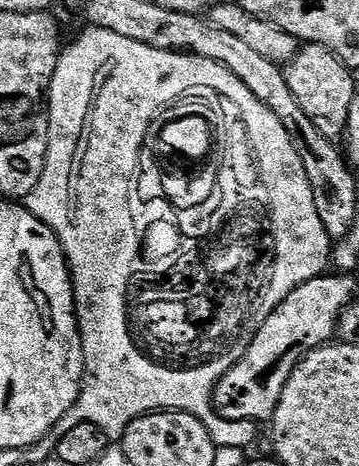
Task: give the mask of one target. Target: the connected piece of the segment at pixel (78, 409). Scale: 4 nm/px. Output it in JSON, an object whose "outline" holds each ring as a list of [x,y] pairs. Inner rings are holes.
{"outline":[[[102,26],[85,29],[89,30],[83,31],[70,46],[68,43],[62,49],[61,58],[57,62],[55,76],[51,80],[47,95],[47,109],[49,111],[47,160],[43,168],[43,176],[39,176],[39,184],[35,184],[33,191],[23,200],[25,209],[31,211],[40,222],[47,224],[47,228],[51,228],[51,232],[59,240],[61,251],[65,254],[65,262],[69,266],[69,279],[73,282],[73,306],[77,310],[77,330],[81,333],[81,347],[85,357],[86,376],[81,381],[81,394],[75,400],[75,404],[71,404],[71,408],[63,416],[63,420],[59,420],[59,424],[55,424],[55,428],[48,436],[48,441],[53,444],[57,443],[60,438],[67,436],[67,432],[71,432],[71,428],[84,422],[95,424],[108,438],[117,440],[125,433],[127,424],[131,424],[131,420],[142,418],[144,414],[155,414],[159,410],[178,410],[195,416],[207,428],[211,440],[217,447],[245,450],[257,438],[258,423],[251,420],[223,420],[223,416],[219,416],[219,412],[215,412],[213,407],[213,393],[222,376],[233,367],[233,357],[247,352],[247,348],[251,344],[251,340],[255,340],[255,332],[259,332],[263,320],[267,320],[267,316],[271,316],[271,312],[275,312],[275,308],[279,308],[279,304],[283,304],[283,300],[287,300],[287,296],[291,296],[291,292],[295,292],[295,288],[299,288],[299,284],[312,278],[321,277],[330,265],[331,239],[327,228],[323,228],[323,220],[319,220],[319,212],[315,208],[315,196],[311,196],[311,180],[307,180],[303,160],[299,160],[299,152],[295,148],[295,144],[291,144],[291,136],[287,136],[287,128],[283,128],[279,116],[275,116],[275,112],[271,112],[271,108],[267,108],[258,98],[254,98],[251,92],[247,92],[243,80],[239,80],[239,76],[235,76],[235,72],[231,72],[223,64],[215,64],[215,60],[207,60],[203,56],[182,54],[176,50],[160,50],[159,48],[151,48],[147,44],[139,44],[139,40],[127,40],[127,36],[119,36],[119,32],[104,30]],[[197,85],[214,87],[223,94],[228,94],[229,98],[233,98],[238,104],[247,107],[245,121],[249,124],[249,133],[252,134],[253,142],[256,143],[257,155],[261,160],[261,169],[264,170],[265,182],[269,187],[270,194],[263,194],[263,210],[251,210],[251,196],[245,196],[245,194],[243,194],[243,198],[239,198],[239,202],[219,202],[215,212],[205,214],[205,224],[211,226],[209,236],[195,238],[195,244],[191,244],[191,250],[187,254],[183,254],[185,264],[173,264],[167,268],[137,268],[140,254],[139,248],[137,248],[136,219],[131,214],[130,193],[135,187],[133,177],[137,174],[137,161],[143,158],[145,137],[147,136],[146,123],[149,123],[150,115],[153,114],[154,110],[157,110],[157,107],[161,106],[162,102],[168,101],[174,95],[187,92],[189,86]]]}

